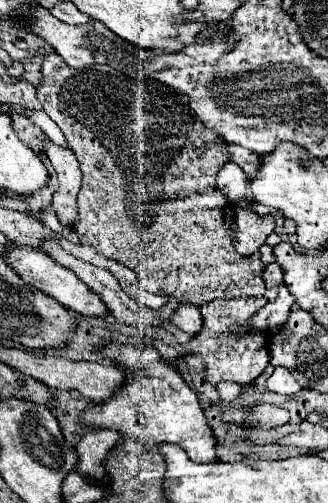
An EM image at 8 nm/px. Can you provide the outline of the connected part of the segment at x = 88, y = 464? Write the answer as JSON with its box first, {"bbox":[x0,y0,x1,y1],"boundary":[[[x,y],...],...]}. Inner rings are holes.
{"bbox":[75,430,121,480],"boundary":[[[91,430],[87,432],[79,444],[75,446],[75,454],[79,456],[75,464],[75,472],[91,478],[91,480],[101,480],[105,476],[103,470],[103,458],[111,448],[121,440],[121,436],[115,430]]]}

